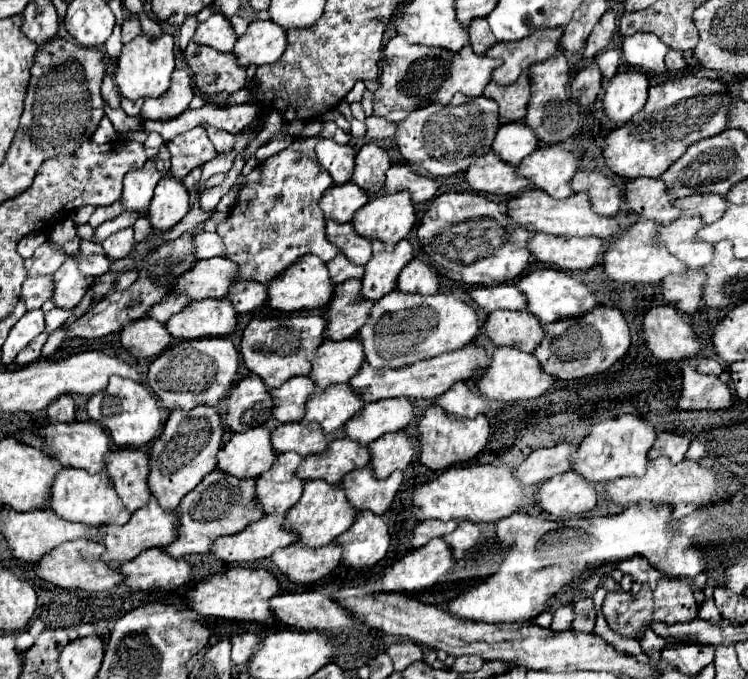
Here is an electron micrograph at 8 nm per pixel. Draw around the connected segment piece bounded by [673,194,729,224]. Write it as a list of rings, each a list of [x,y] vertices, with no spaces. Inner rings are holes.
[[[695,194],[695,196],[673,200],[673,206],[681,208],[681,210],[693,210],[701,216],[701,220],[705,224],[711,224],[723,216],[723,212],[729,204],[725,204],[725,198],[721,198],[721,196],[699,196],[699,194]]]

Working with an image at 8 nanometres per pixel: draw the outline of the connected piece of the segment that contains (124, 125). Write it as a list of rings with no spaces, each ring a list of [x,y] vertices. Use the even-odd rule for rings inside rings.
[[[105,102],[105,116],[113,122],[117,132],[141,130],[141,118],[129,118],[121,108],[111,108],[107,102]]]

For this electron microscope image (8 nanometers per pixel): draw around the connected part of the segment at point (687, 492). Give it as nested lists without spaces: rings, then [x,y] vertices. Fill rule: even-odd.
[[[659,456],[647,462],[647,472],[641,478],[629,476],[629,478],[617,478],[605,484],[605,496],[607,500],[611,500],[613,504],[619,506],[631,506],[631,504],[639,504],[639,502],[651,502],[651,504],[667,504],[671,508],[671,514],[675,520],[691,514],[693,510],[697,510],[707,502],[715,500],[717,494],[717,478],[713,472],[705,470],[705,466],[693,464],[683,460],[681,464],[673,466],[669,462],[667,456]]]

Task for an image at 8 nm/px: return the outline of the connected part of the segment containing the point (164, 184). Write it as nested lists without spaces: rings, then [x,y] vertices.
[[[169,172],[159,180],[155,188],[155,196],[149,204],[147,216],[151,220],[151,228],[159,232],[171,230],[185,214],[189,212],[189,192],[181,184],[181,180],[173,178]]]

